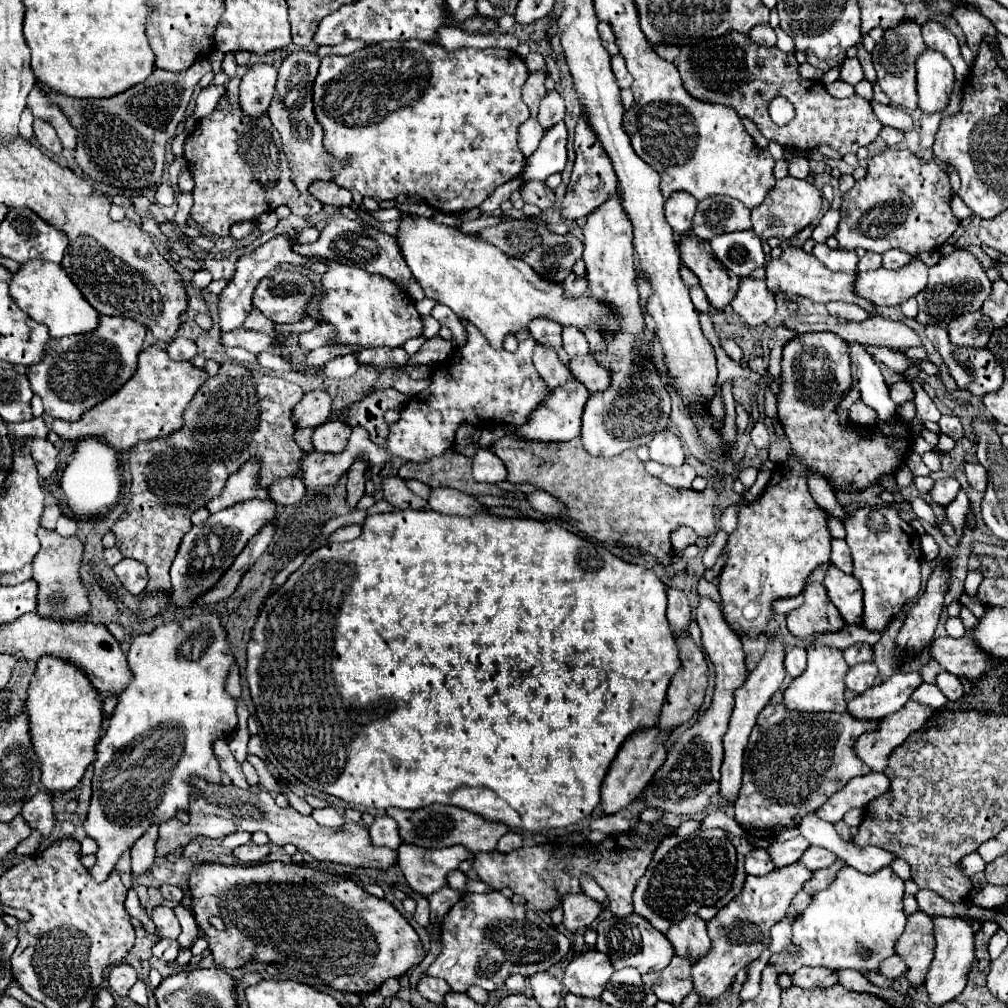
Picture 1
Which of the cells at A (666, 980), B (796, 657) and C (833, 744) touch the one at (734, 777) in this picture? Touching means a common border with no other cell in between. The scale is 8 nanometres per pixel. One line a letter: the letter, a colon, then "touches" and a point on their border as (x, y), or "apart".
A: apart
B: touches (783, 662)
C: touches (744, 753)

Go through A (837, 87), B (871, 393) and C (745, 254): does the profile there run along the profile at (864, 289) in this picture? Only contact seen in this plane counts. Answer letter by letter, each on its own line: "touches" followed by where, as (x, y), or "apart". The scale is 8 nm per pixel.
A: apart
B: apart
C: apart

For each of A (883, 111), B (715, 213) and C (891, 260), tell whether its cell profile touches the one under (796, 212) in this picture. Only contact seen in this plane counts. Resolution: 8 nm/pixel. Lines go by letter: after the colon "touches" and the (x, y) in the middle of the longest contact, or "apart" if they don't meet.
A: apart
B: touches (750, 219)
C: apart

